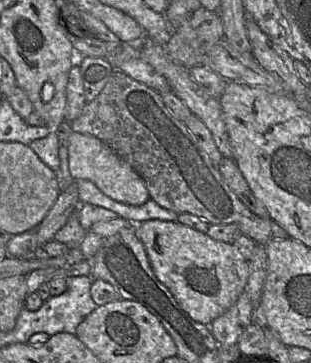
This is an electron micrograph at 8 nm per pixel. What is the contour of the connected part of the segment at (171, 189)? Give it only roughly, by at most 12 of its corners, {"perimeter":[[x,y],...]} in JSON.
{"perimeter":[[113,70],[70,123],[150,197],[261,245],[289,237],[239,200],[157,91]]}

